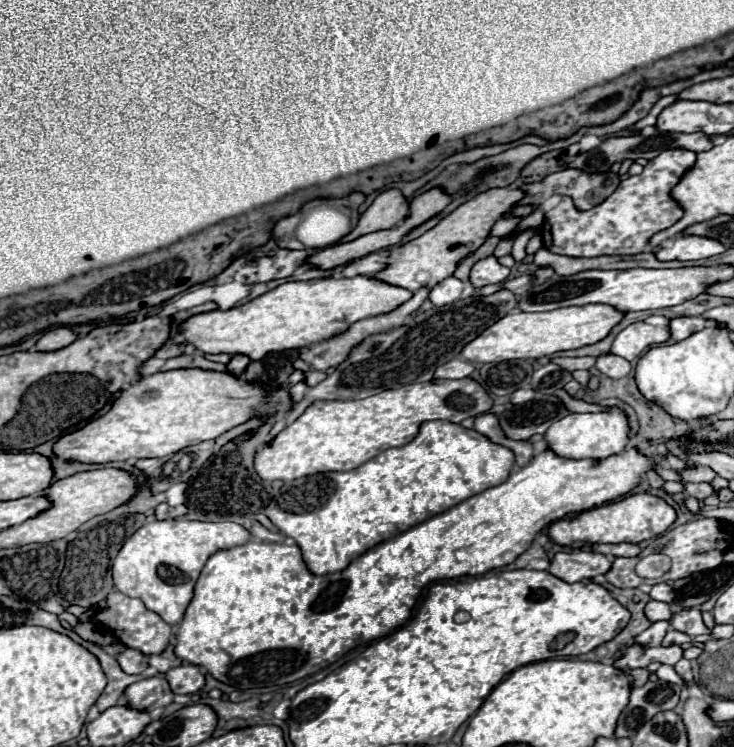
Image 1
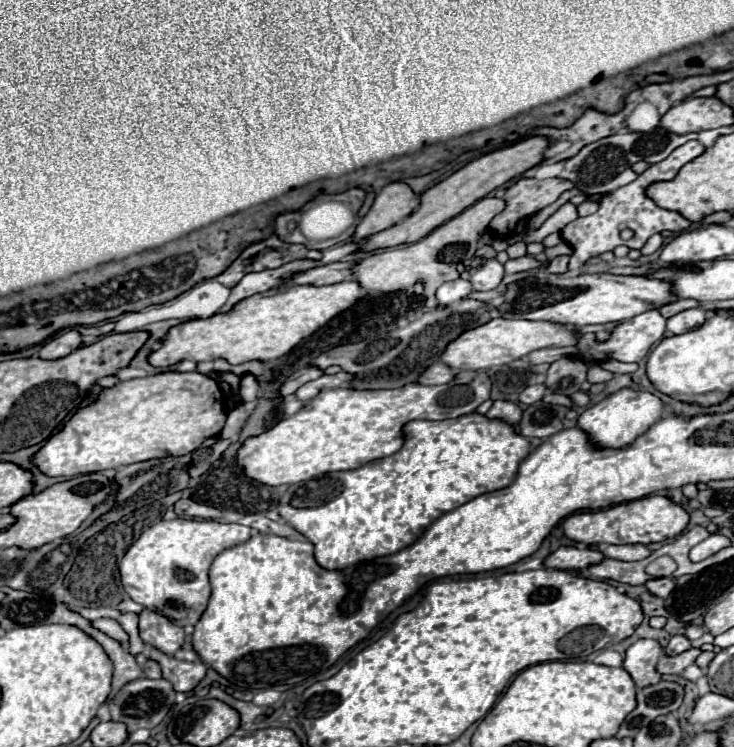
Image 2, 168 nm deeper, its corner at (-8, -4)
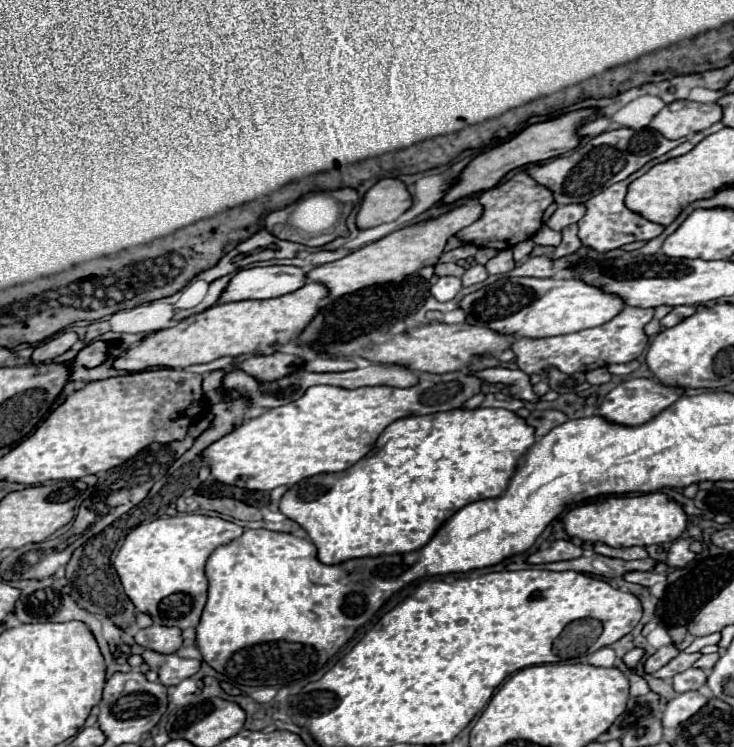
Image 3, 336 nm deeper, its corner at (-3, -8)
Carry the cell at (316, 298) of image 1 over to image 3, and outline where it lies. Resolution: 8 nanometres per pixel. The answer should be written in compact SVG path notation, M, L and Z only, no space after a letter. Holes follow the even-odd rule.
M307 281L301 289L265 299L265 301L237 301L225 305L213 305L203 313L191 315L169 329L155 331L147 335L139 345L123 351L113 367L119 371L145 371L151 367L169 367L185 369L197 363L209 363L219 357L237 357L237 355L269 355L273 345L287 343L293 335L299 335L307 323L319 311L319 301L327 297L327 289L321 283Z

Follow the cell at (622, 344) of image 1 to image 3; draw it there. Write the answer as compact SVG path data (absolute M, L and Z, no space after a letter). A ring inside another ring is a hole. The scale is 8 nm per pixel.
M623 307L623 311L607 321L605 325L583 329L569 335L557 335L547 339L517 339L511 345L511 351L517 355L517 367L527 375L541 375L547 377L547 369L553 365L563 373L577 373L585 371L583 367L607 367L613 363L629 363L637 359L647 347L647 335L643 327L653 319L653 309L637 309L637 307Z

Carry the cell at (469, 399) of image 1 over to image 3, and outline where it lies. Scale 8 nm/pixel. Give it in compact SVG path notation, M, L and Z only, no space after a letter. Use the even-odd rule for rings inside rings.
M465 371L443 373L443 375L419 373L417 385L405 387L405 389L397 389L389 385L375 385L375 387L361 387L361 389L315 385L315 387L309 387L303 393L303 397L299 397L297 401L291 401L289 405L273 407L261 413L259 417L253 417L241 423L231 433L211 443L201 453L201 457L209 465L211 475L223 485L233 485L233 487L251 489L251 491L271 491L279 485L291 487L307 477L313 477L319 473L335 473L335 471L343 471L355 465L363 455L371 451L371 447L375 445L375 439L393 421L401 417L409 417L409 415L431 415L431 413L459 409L469 397L473 397L479 391L481 391L481 379L471 377Z

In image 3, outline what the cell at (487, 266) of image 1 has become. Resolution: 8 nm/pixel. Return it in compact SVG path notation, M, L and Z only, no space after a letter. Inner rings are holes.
M475 263L475 265L471 265L471 267L465 271L465 275L461 277L461 283L463 283L463 287L469 287L469 285L475 285L475 283L485 281L487 275L489 275L487 269L485 269L483 265Z

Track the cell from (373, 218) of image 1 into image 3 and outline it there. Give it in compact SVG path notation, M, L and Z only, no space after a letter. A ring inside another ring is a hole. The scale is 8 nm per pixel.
M379 179L363 197L359 213L357 213L357 227L369 229L381 223L389 223L399 219L411 207L411 195L403 181L399 179Z

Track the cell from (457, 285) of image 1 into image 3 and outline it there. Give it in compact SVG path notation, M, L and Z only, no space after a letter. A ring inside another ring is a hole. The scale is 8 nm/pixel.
M439 277L437 283L431 285L431 295L437 301L451 301L461 289L461 281L457 277Z

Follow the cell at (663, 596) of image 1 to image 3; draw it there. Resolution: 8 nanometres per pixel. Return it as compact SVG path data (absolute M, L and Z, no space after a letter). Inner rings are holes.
M633 571L633 573L625 573L623 577L625 577L625 581L639 583L643 587L653 587L655 583L665 581L665 577L659 575L659 573L655 573L655 571Z

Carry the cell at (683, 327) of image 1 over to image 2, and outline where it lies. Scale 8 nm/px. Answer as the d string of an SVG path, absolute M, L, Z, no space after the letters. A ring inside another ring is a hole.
M704 309L682 311L682 313L678 313L678 315L668 319L668 331L672 335L688 333L690 329L698 329L698 325L702 325L702 321L706 321L708 317L708 313Z

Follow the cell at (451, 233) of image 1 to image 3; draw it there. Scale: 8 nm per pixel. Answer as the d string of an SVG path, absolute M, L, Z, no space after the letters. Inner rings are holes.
M479 203L459 205L459 207L439 215L435 219L425 219L415 225L393 231L387 237L345 255L343 259L323 263L323 265L311 269L305 277L309 281L317 281L317 283L325 285L331 299L343 297L347 293L355 293L355 291L365 289L369 285L379 285L379 283L387 283L387 281L401 281L403 277L417 273L423 265L435 265L443 253L447 239L453 237L459 229L477 221L481 217L481 213L483 213L483 207Z

